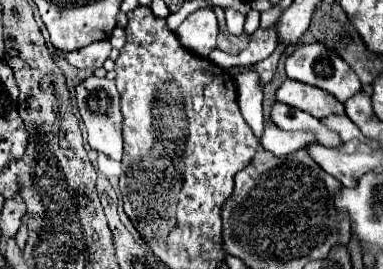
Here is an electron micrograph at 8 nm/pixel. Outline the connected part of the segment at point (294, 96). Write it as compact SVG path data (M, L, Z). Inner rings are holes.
M287 79L279 91L277 91L277 101L297 107L301 111L307 111L309 115L323 119L327 115L345 115L343 103L339 103L329 91L317 89L313 85L297 83L293 79Z

